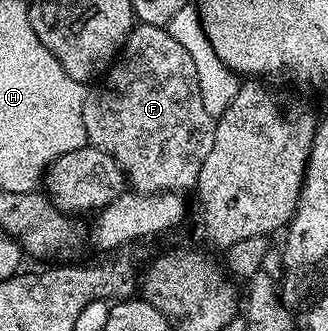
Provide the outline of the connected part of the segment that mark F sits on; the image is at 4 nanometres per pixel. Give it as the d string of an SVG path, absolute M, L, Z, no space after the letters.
M135 23L120 55L91 88L94 89L91 92L89 89L82 98L87 141L114 157L133 191L182 194L187 191L185 188L193 189L197 185L200 166L204 166L204 158L212 154L216 120L208 114L208 110L204 110L196 66L192 58L188 58L188 50L184 50L184 46L172 38L169 30Z

